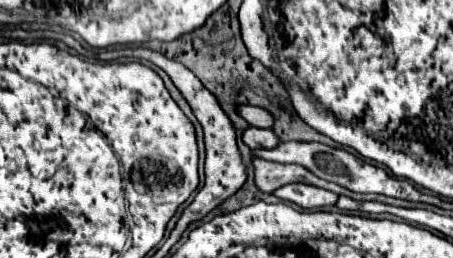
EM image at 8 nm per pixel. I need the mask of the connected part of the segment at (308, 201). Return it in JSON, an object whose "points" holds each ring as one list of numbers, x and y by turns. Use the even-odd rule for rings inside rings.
{"points":[[308,184,282,186,274,192,274,196,278,196,280,200,286,200,286,202,294,202,296,206,300,206,304,210,334,206,338,200,338,196,334,192,328,192,328,190,322,190,316,186,308,186]]}

